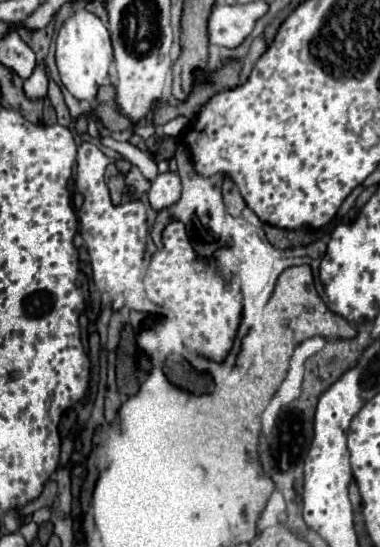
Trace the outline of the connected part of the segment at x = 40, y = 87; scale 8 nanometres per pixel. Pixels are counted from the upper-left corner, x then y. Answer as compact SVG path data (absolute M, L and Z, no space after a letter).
M36 66L36 70L30 74L30 78L24 80L24 94L30 100L42 100L46 98L46 88L48 88L48 76L42 66Z

